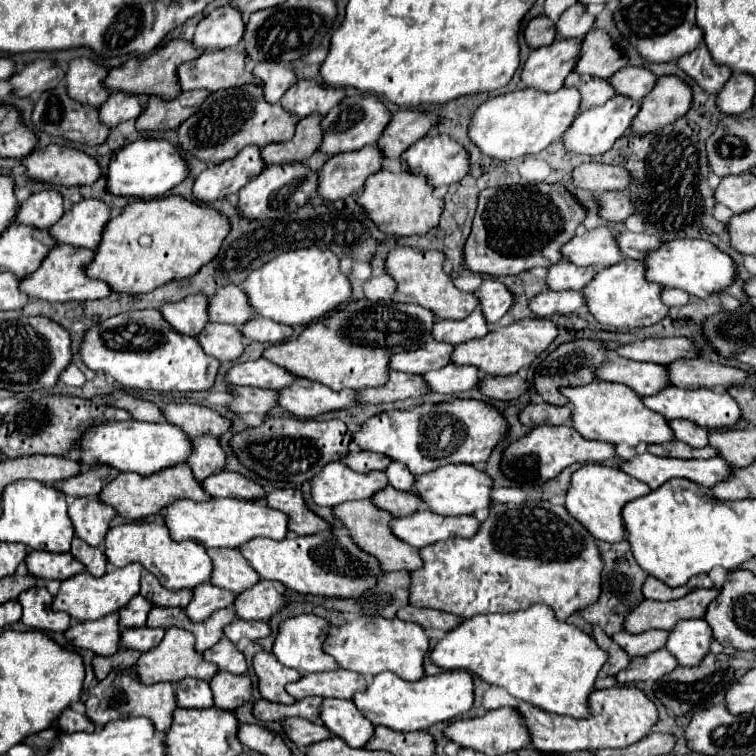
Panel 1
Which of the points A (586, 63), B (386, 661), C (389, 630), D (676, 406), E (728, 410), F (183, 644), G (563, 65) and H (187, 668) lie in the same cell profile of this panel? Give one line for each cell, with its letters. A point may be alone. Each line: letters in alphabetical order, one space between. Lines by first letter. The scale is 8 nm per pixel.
A
B C
D E
F H
G

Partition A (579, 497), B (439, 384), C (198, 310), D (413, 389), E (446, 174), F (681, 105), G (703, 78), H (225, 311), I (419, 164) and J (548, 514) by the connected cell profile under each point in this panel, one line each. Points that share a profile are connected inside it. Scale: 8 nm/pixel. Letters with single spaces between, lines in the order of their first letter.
A
B
C
D
E I
F
G
H
J

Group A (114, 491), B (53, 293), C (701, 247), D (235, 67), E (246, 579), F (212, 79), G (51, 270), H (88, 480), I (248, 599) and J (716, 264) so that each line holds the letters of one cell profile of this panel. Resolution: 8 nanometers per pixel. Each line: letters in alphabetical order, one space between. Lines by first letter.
A
B G
C J
D F
E
H
I

